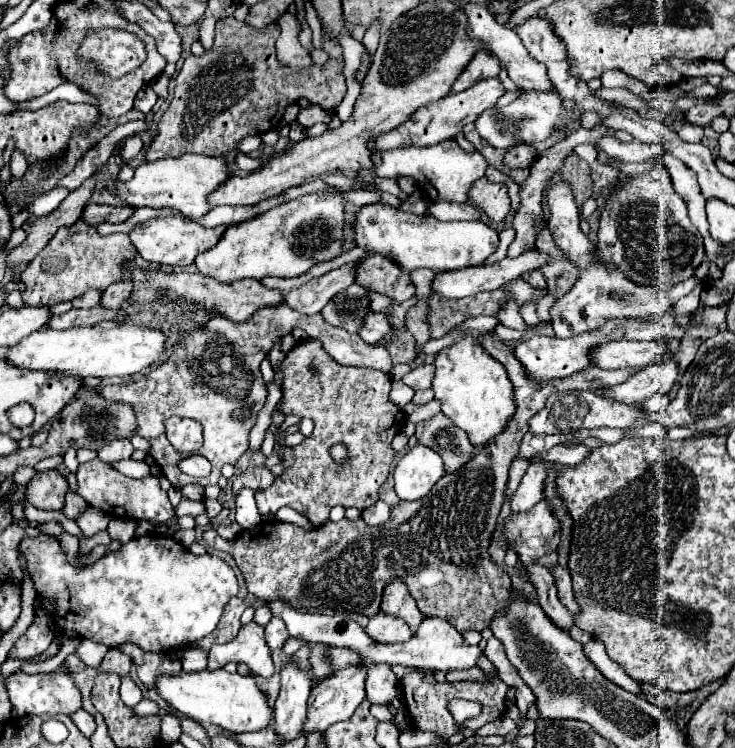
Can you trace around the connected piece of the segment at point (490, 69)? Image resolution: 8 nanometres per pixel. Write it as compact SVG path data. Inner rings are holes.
M478 52L472 62L466 66L466 70L458 76L458 80L452 86L452 94L462 92L466 88L470 88L472 84L476 84L482 78L492 78L498 76L500 72L500 62L496 56L492 56L490 52Z

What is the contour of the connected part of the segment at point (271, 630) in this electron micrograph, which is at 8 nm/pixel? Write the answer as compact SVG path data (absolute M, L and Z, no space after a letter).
M272 618L266 626L266 642L272 650L282 650L284 644L288 640L288 630L286 630L286 624L284 620L278 620L278 618Z

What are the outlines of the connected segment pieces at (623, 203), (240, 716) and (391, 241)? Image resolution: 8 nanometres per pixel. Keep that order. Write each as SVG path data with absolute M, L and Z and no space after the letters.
M661 158L655 160L652 168L650 174L622 182L606 202L594 256L602 264L618 268L634 284L674 286L694 276L706 252L700 232L688 218L686 202L670 184L670 175Z
M200 670L200 672L180 672L178 676L158 676L158 694L170 702L178 712L190 716L196 722L212 722L228 732L258 732L270 726L274 720L274 708L268 704L268 696L258 688L254 676L230 674L220 670Z
M372 204L364 206L358 214L356 244L368 252L388 254L404 270L430 268L434 272L448 272L484 264L498 250L498 232L484 222L440 222L432 214L414 216L386 204Z

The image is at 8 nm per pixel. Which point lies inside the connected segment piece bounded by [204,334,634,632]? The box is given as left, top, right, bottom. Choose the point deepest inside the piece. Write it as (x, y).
(439, 544)

